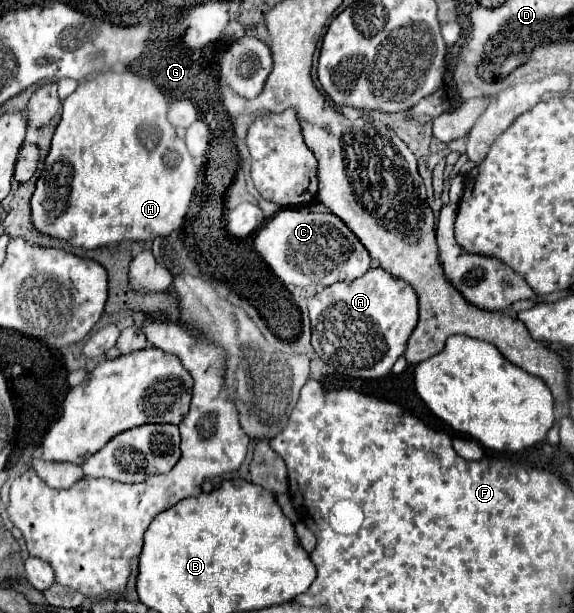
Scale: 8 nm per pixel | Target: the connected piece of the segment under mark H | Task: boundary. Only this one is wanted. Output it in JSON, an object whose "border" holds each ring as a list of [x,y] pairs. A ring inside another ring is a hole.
{"border":[[[104,72],[78,84],[62,104],[62,120],[30,198],[34,228],[86,250],[170,236],[186,216],[198,168],[166,120],[164,94],[132,72]]]}

